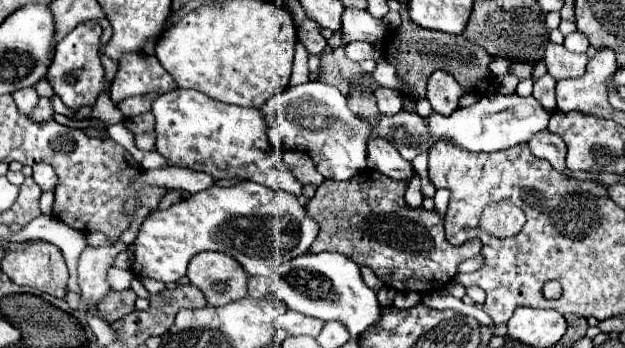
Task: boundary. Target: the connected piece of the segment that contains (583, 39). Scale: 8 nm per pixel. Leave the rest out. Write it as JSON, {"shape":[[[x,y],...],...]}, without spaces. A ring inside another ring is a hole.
{"shape":[[[575,30],[573,34],[565,36],[565,44],[563,44],[567,50],[571,52],[587,52],[589,48],[589,42],[587,42],[587,36],[585,34],[579,34],[579,30]]]}

